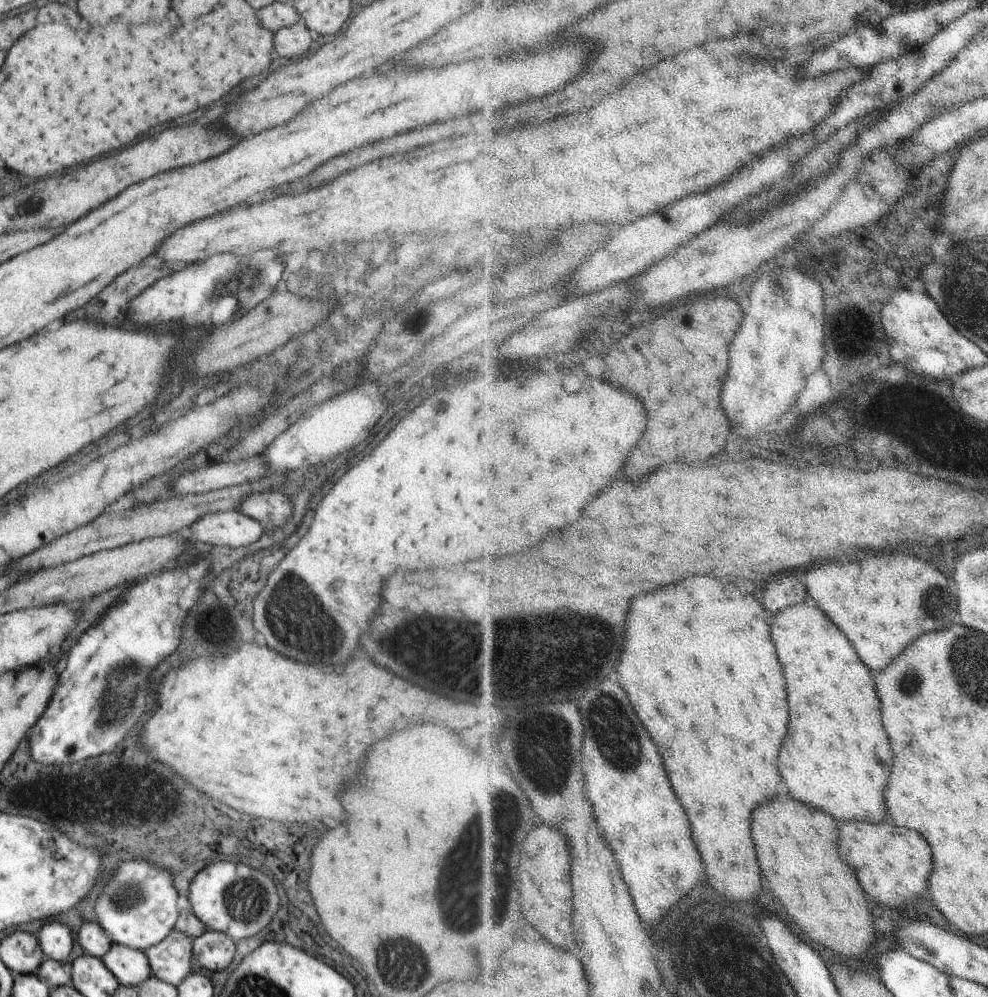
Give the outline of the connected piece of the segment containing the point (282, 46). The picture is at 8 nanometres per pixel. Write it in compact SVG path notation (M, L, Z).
M300 20L294 26L284 27L276 34L276 52L282 58L282 62L290 62L300 58L310 48L315 47L310 37L309 28Z

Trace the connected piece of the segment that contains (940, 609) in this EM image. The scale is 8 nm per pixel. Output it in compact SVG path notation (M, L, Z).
M884 554L852 564L832 562L812 570L806 576L806 582L818 604L834 618L834 622L838 622L850 640L858 644L862 660L866 660L874 672L884 672L896 658L904 654L908 646L912 646L926 632L950 628L950 624L954 624L958 618L958 600L956 592L950 590L950 580L930 562L914 554Z

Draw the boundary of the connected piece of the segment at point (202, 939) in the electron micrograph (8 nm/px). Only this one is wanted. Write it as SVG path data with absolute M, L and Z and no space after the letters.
M208 930L192 942L193 957L198 960L202 968L213 971L222 978L222 972L229 971L237 961L234 940L224 932Z

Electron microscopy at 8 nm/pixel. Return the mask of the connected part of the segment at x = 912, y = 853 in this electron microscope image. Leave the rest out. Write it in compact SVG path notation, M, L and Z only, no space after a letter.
M860 820L846 822L842 828L840 852L842 858L858 872L868 894L884 906L902 911L926 894L928 874L932 870L932 852L918 830L902 828L888 820L880 824Z

